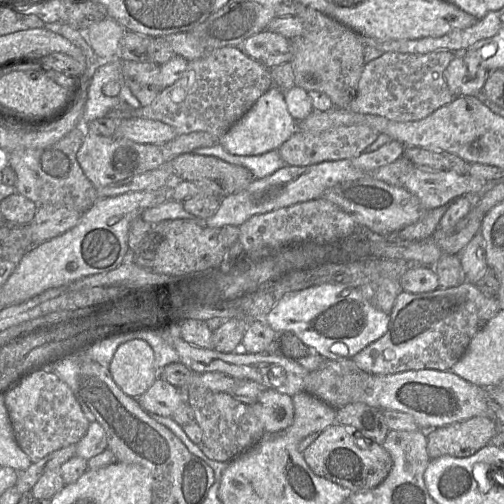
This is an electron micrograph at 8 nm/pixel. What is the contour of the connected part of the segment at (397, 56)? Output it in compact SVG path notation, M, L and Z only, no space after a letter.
M451 50L426 54L384 52L380 57L365 64L356 96L348 109L394 121L416 121L427 117L454 98L444 76L454 54Z

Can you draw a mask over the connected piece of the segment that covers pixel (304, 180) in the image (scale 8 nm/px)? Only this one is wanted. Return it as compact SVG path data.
M404 157L371 172L357 169L350 159L324 161L309 166L285 165L267 177L254 179L244 190L221 198L218 210L212 216L206 218L205 223L207 226L219 230L227 225L240 226L254 215L319 198L330 187L364 177L372 177L389 185L397 185L400 174L412 167L417 166L411 164Z

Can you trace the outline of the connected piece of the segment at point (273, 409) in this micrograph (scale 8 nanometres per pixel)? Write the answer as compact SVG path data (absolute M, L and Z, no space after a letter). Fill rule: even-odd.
M266 389L251 406L265 432L281 433L293 423L293 397L289 395Z

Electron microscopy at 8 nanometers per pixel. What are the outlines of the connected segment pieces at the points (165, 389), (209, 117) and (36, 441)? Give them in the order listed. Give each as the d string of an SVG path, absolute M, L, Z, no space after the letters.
M156 378L152 386L136 399L149 414L165 417L171 417L186 402L183 393L162 378Z
M222 47L189 61L183 75L163 89L149 106L133 111L110 110L106 117L157 120L174 128L177 135L206 132L221 139L272 86L269 68L247 56L240 48Z
M43 369L27 377L4 399L16 442L31 463L66 446L76 445L85 436L91 423L72 389L55 374Z

